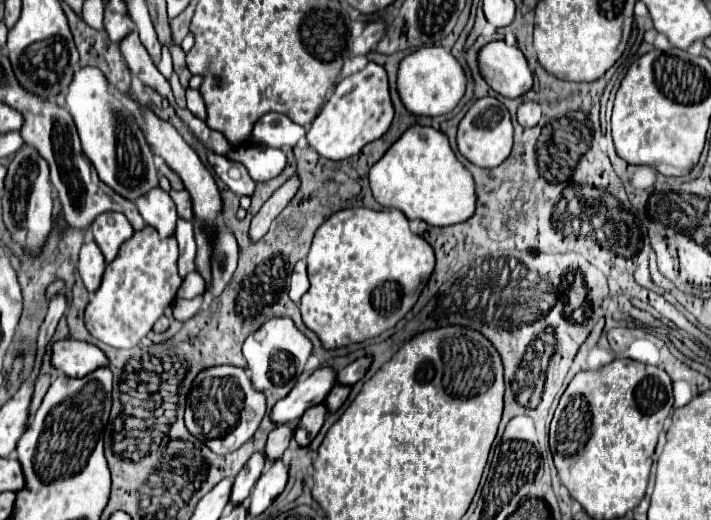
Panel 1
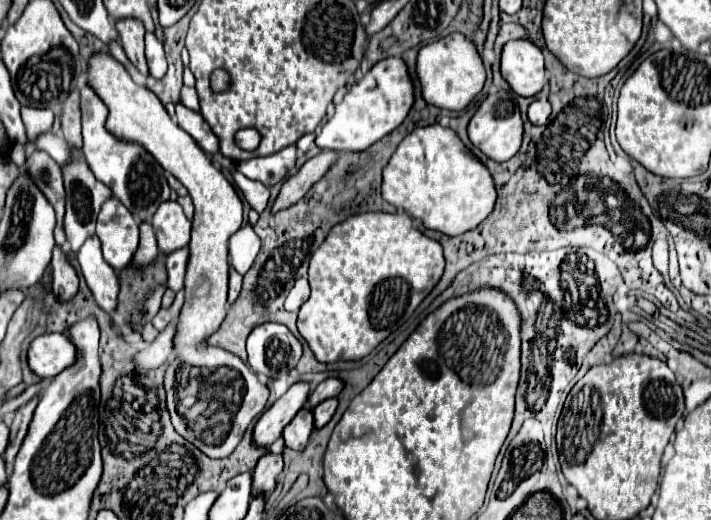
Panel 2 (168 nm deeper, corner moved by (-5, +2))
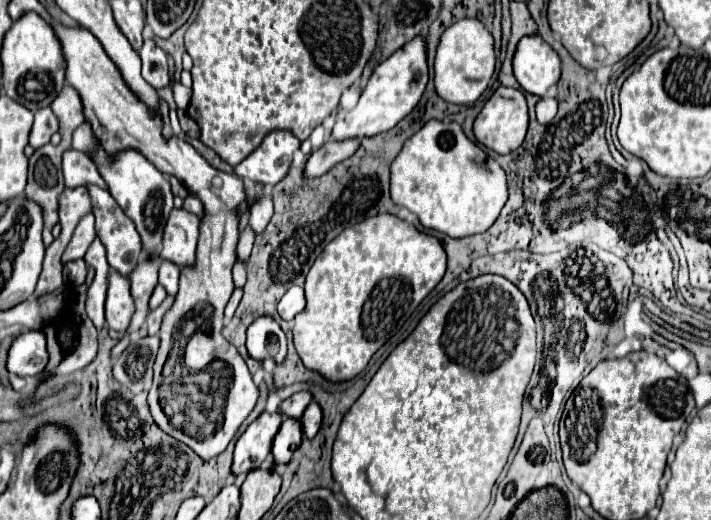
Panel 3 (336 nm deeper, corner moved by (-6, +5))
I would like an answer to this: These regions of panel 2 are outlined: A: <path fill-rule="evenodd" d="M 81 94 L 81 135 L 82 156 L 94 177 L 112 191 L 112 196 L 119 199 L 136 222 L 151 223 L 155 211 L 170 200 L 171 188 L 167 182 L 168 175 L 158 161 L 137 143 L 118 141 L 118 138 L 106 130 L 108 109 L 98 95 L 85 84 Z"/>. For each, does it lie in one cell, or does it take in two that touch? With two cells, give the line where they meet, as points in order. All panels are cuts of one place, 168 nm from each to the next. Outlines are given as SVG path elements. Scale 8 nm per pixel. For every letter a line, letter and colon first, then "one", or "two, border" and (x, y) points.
A: one

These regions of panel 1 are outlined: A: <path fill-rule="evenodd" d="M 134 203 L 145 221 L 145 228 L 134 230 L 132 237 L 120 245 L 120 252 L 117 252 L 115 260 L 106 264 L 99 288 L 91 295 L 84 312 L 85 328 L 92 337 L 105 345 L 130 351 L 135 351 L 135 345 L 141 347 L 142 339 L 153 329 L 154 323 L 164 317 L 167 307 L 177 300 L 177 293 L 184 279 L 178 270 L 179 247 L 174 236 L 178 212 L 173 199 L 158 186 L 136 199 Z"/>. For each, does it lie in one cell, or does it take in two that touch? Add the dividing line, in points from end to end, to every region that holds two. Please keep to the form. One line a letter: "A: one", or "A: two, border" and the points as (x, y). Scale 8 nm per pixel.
A: two, border (146, 224), (150, 224), (162, 236), (173, 236)

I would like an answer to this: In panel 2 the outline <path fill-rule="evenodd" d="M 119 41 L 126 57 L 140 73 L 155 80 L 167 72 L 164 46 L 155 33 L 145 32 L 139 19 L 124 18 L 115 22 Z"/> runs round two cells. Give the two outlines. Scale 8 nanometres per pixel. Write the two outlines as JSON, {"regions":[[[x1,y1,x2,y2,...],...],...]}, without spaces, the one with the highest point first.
{"regions":[[[124,18,115,22,119,41,126,52,126,57,140,73,148,76,145,55,145,27,139,19]],[[145,32,145,55,149,78,159,80,166,75,167,60,163,43,154,34,153,32]]]}

